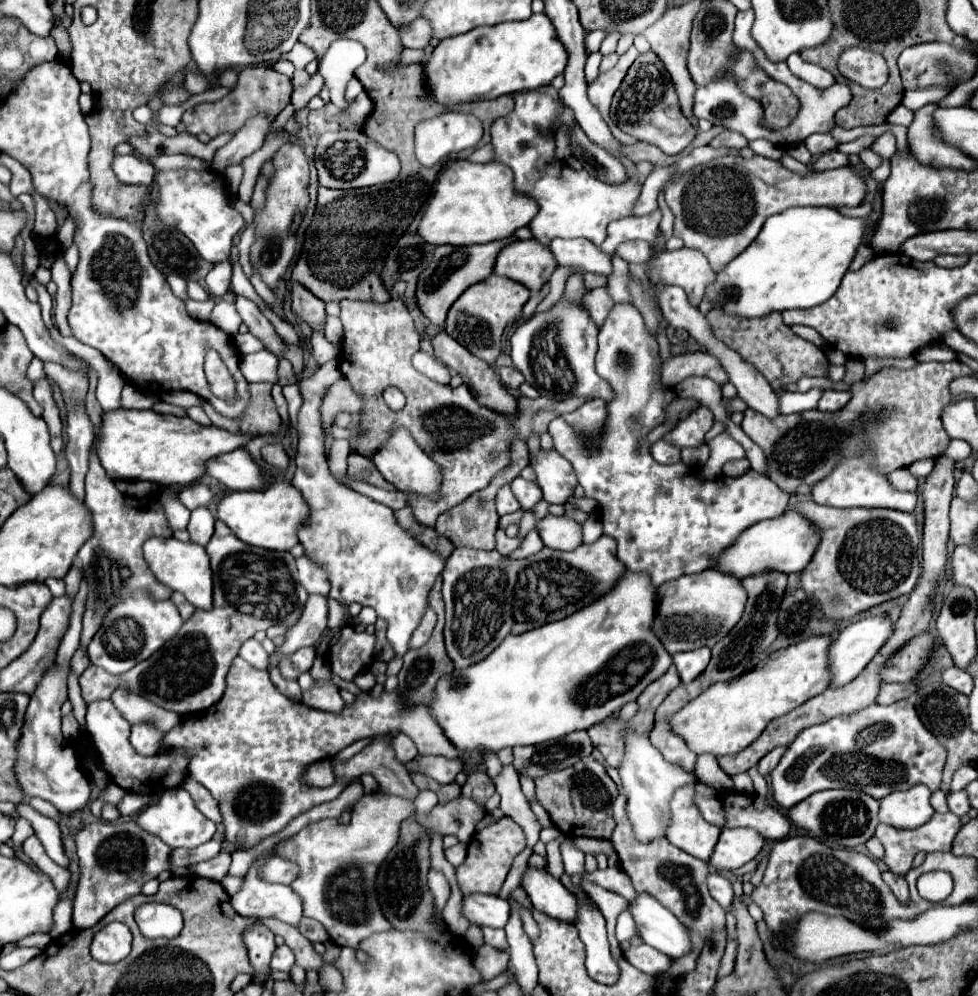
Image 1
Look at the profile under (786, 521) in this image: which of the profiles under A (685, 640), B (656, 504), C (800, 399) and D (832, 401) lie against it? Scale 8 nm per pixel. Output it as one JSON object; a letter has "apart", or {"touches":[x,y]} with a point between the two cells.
{"A":{"touches":[729,573]},"B":{"touches":[745,530]},"C":"apart","D":"apart"}

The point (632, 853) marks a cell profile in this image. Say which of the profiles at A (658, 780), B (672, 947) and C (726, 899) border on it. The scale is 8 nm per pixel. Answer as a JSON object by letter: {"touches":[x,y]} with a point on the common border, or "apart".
{"A":{"touches":[632,827]},"B":{"touches":[676,918]},"C":{"touches":[713,896]}}

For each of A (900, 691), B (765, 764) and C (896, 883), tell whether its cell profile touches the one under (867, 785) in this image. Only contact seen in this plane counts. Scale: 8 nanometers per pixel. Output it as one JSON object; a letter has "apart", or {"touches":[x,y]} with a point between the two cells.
{"A":{"touches":[893,702]},"B":{"touches":[778,762]},"C":"apart"}

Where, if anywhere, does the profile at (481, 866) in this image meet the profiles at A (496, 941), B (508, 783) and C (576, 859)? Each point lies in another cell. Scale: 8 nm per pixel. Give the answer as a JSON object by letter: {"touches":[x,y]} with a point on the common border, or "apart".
{"A":"apart","B":{"touches":[520,826]},"C":"apart"}

